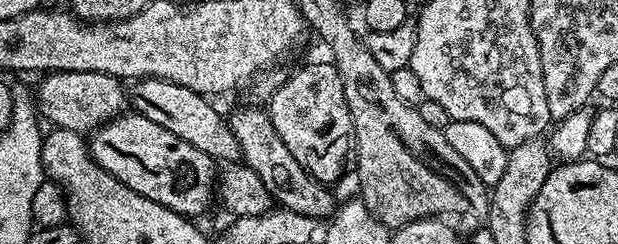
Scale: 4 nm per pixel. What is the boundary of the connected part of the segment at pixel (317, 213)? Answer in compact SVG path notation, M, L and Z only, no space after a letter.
M242 108L232 116L229 115L228 121L231 132L238 139L243 163L258 174L279 207L287 209L288 212L302 214L304 217L312 217L317 222L332 216L338 207L338 200L328 193L331 191L325 185L309 175L290 153L282 138L278 137L277 131L274 130L267 111Z

